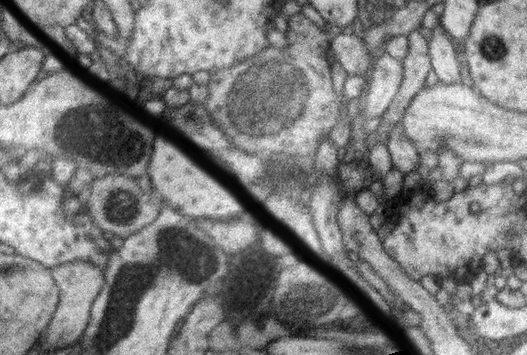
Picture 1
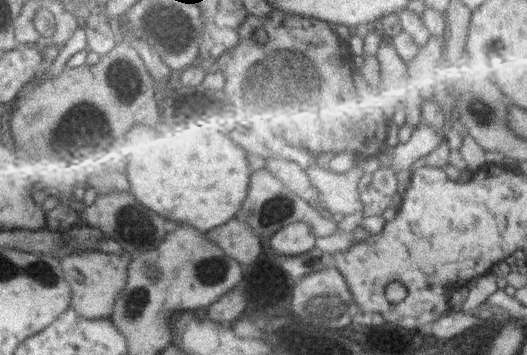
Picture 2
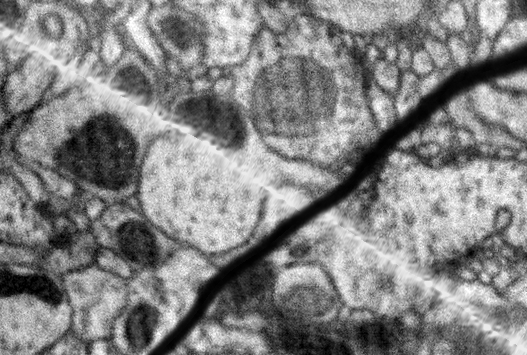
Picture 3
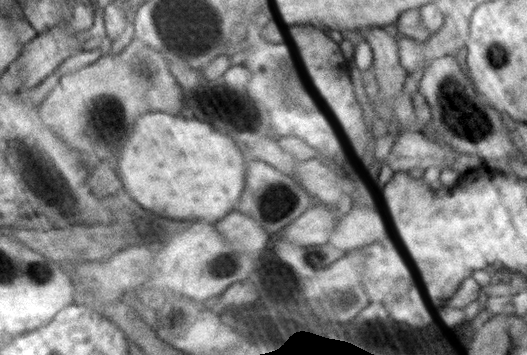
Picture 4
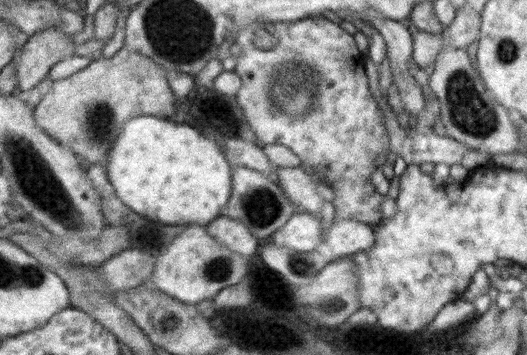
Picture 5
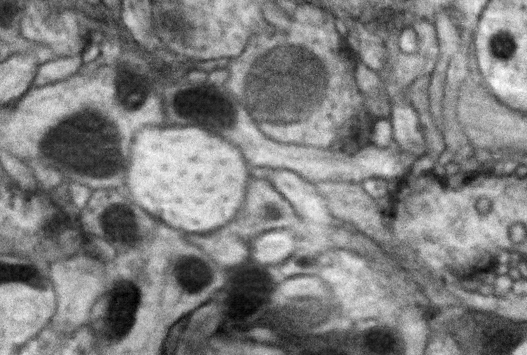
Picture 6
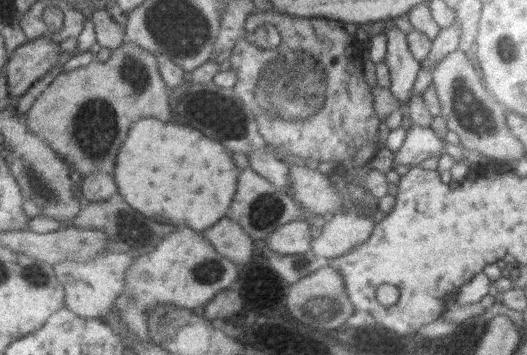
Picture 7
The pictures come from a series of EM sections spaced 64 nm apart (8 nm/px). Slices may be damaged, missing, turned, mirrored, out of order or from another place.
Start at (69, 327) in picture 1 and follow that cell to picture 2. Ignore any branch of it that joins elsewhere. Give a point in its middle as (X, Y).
(96, 279)

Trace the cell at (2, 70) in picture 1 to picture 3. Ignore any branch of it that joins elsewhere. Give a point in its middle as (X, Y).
(25, 86)

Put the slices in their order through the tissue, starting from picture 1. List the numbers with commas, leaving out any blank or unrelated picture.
1, 6, 3, 2, 7, 4, 5

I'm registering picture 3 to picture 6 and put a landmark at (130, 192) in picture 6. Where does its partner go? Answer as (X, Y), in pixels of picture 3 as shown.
(145, 208)

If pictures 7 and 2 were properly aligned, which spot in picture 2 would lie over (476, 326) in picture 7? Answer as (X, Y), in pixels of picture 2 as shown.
(485, 324)

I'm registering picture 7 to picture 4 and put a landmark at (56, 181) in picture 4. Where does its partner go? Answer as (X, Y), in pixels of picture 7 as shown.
(50, 184)

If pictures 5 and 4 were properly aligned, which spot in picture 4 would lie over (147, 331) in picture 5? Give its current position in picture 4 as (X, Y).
(154, 327)

